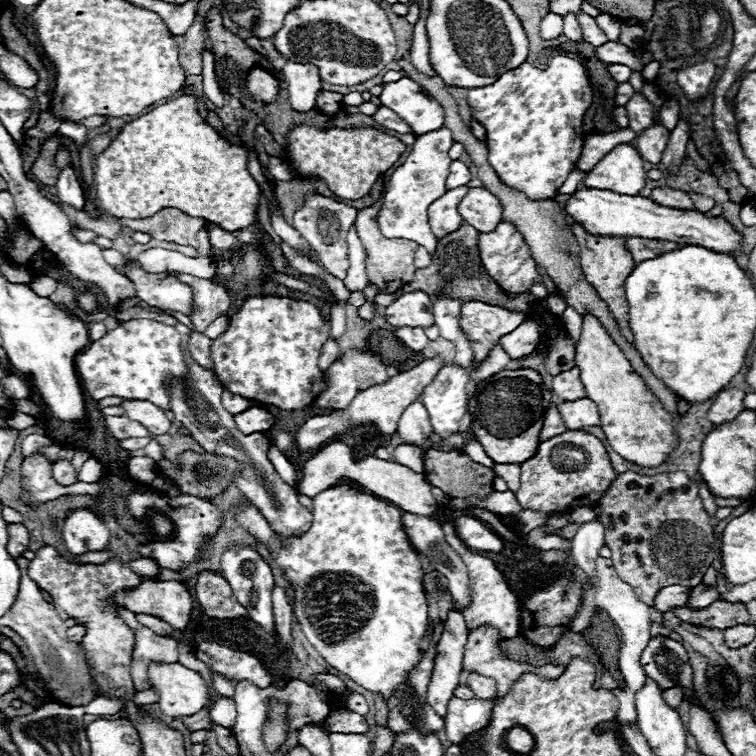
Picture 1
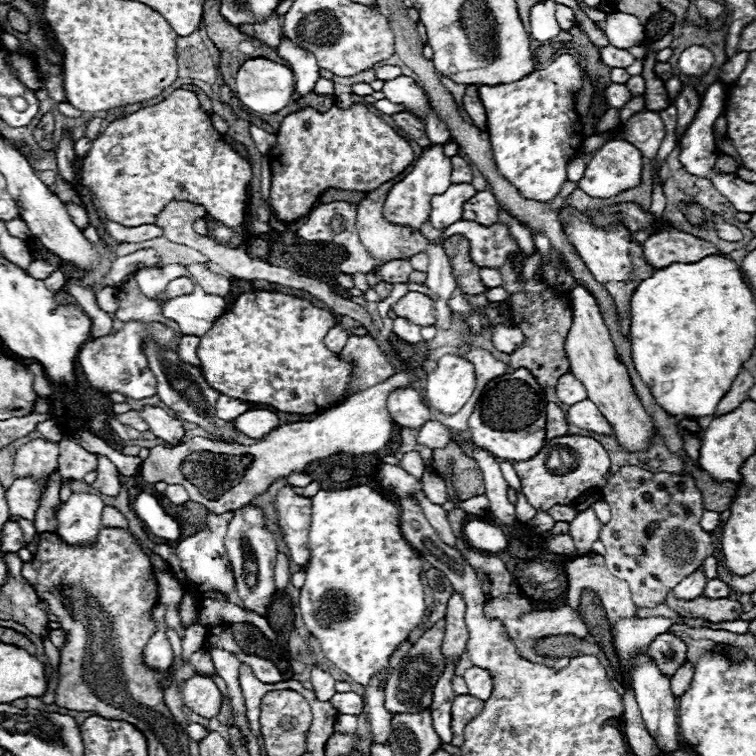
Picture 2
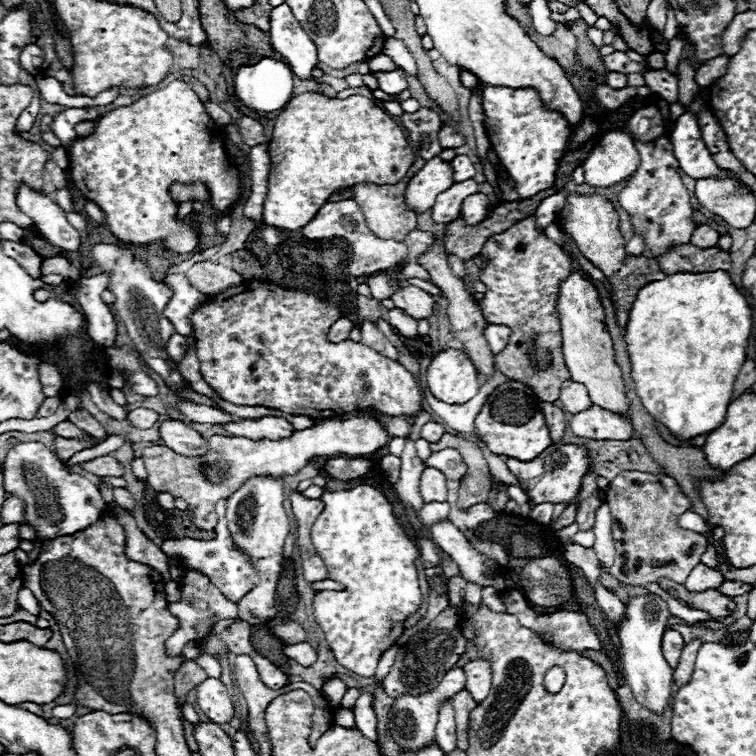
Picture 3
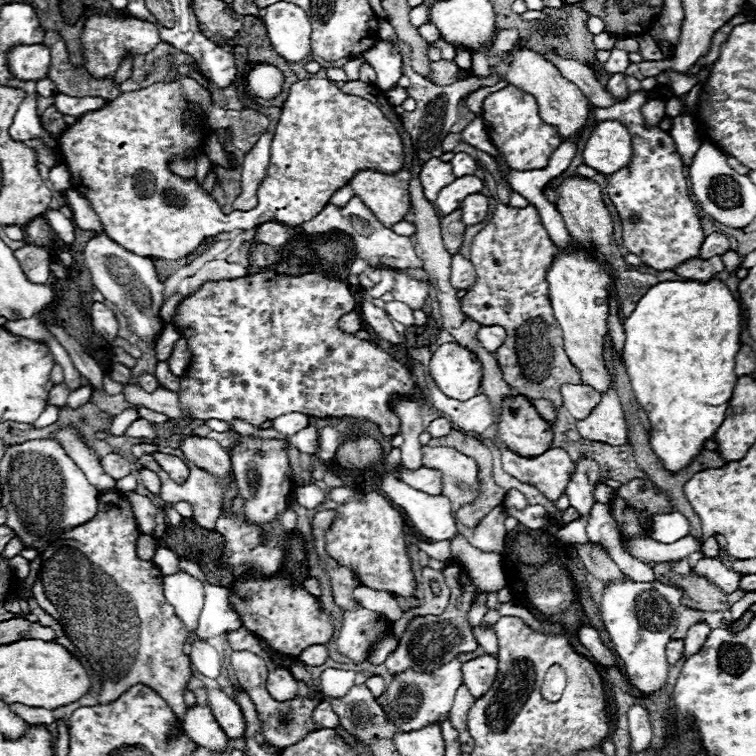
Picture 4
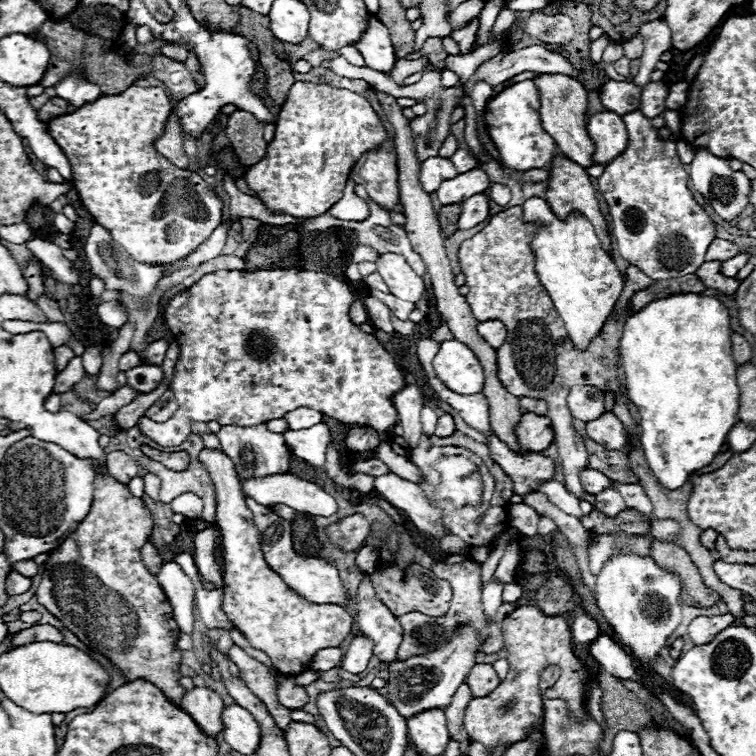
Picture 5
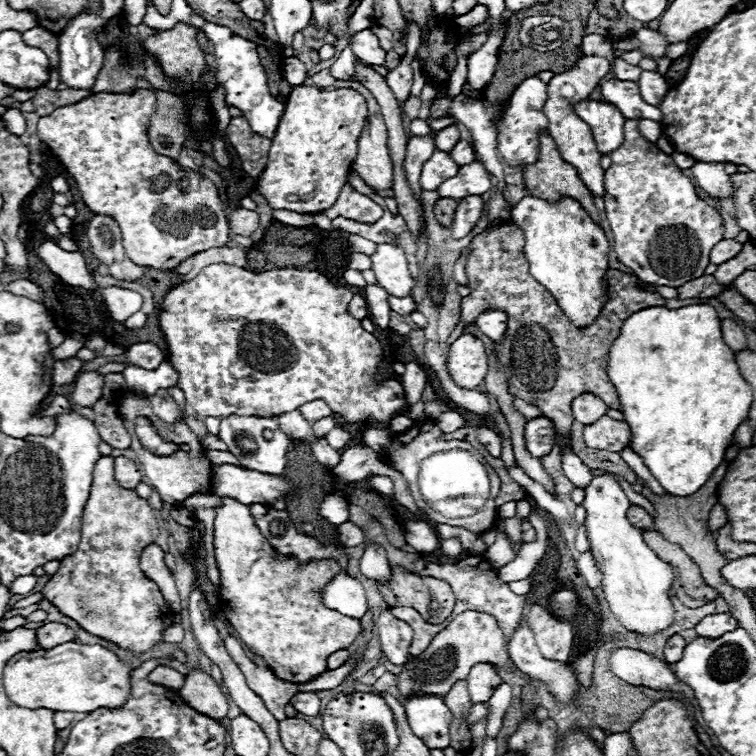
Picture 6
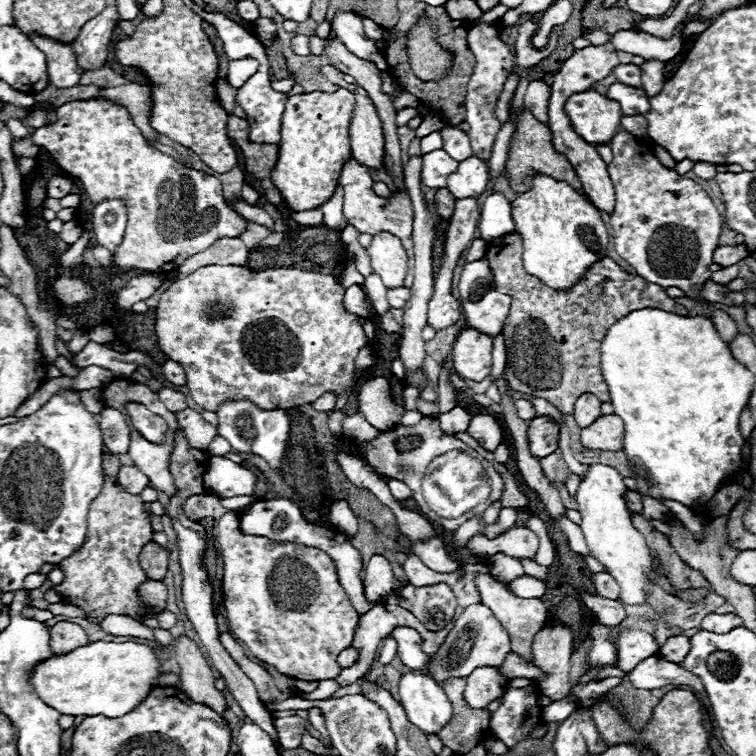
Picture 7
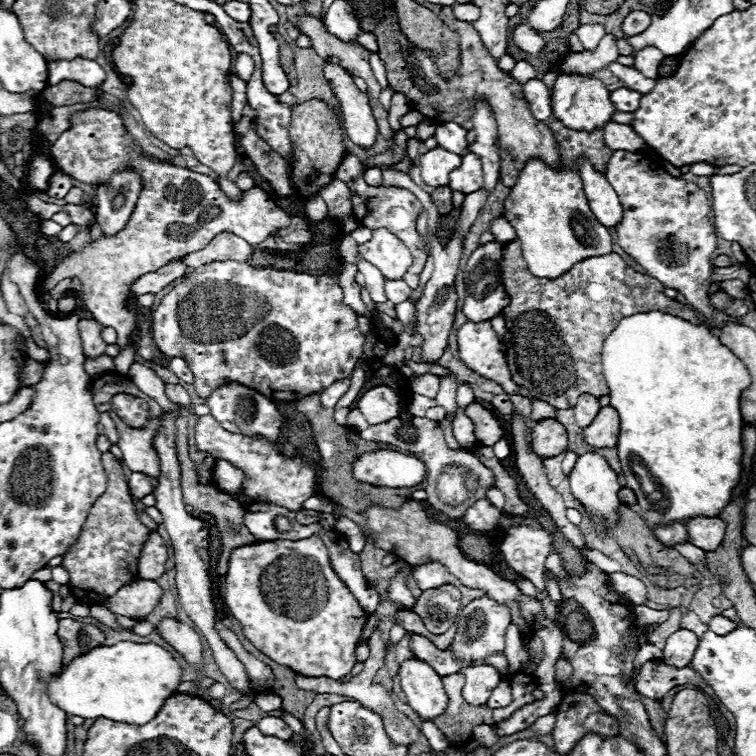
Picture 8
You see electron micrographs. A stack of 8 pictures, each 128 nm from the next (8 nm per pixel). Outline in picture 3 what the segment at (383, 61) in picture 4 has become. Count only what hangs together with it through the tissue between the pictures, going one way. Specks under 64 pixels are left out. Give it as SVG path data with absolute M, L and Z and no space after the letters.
M394 68L390 72L374 72L378 80L378 88L386 94L400 94L408 88L408 80L400 68Z

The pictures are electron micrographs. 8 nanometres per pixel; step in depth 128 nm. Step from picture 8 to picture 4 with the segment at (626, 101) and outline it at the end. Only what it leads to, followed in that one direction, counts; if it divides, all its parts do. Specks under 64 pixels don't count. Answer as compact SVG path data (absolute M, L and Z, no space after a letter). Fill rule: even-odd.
M614 74L614 76L608 80L606 90L608 90L618 102L624 102L624 100L630 96L630 92L628 92L628 88L626 88L626 82L624 82L624 76L622 76L622 74ZM676 116L672 120L672 128L668 132L678 148L678 154L682 156L682 162L688 166L692 164L692 158L698 150L698 146L702 144L702 138L698 134L698 126L694 122L692 116Z

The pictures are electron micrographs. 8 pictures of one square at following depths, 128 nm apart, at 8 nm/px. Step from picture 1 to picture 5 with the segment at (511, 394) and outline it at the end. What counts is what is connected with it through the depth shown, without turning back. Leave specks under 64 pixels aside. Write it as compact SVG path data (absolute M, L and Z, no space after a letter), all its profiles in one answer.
M522 414L522 420L516 426L516 436L520 446L528 452L544 452L554 442L550 418L538 414Z

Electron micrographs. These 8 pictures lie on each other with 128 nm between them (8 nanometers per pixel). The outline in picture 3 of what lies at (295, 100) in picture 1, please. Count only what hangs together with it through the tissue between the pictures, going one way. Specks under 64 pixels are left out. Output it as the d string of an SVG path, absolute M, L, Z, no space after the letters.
M280 4L272 10L270 44L302 80L306 80L312 74L312 68L318 64L316 46L300 22L296 22L288 4Z

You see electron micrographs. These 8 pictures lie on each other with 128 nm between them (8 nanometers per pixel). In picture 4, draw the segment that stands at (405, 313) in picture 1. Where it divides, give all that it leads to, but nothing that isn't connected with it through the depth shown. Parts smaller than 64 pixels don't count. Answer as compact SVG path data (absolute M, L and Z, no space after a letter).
M392 268L392 272L394 272L394 288L392 288L394 300L404 302L412 310L422 308L424 306L424 300L428 296L430 284L404 274L400 268Z

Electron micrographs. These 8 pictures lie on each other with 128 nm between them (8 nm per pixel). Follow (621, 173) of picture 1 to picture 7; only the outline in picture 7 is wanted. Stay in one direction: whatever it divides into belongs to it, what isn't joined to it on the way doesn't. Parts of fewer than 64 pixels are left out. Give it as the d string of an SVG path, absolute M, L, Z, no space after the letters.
M594 88L568 96L564 112L574 130L592 144L610 142L620 128L620 104Z

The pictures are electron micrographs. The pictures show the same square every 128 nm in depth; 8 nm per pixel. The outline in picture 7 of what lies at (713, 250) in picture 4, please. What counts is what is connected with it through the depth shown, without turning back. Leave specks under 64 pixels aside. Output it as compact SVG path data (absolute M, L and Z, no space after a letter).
M718 246L716 252L714 252L714 264L732 266L732 264L744 260L746 256L748 256L746 246L738 246L738 248L732 248L732 246Z

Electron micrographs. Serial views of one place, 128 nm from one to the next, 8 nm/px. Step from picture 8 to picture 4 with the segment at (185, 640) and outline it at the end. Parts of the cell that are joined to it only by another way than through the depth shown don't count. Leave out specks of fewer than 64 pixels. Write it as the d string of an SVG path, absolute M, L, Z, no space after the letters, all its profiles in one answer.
M194 704L192 708L186 710L184 732L198 746L208 748L210 752L222 752L226 748L226 742L228 742L228 736L224 734L224 730L220 730L208 704L204 704L204 706Z

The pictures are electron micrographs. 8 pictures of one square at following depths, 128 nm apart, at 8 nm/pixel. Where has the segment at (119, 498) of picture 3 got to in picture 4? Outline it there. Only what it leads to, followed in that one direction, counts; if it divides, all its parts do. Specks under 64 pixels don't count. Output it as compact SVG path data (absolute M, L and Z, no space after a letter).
M126 492L124 496L128 498L128 502L130 502L130 506L132 506L132 512L134 512L134 518L136 518L136 522L138 522L138 528L140 528L144 534L154 536L154 526L156 526L154 516L156 516L158 508L150 502L150 498L140 496L140 494L136 494L136 492Z

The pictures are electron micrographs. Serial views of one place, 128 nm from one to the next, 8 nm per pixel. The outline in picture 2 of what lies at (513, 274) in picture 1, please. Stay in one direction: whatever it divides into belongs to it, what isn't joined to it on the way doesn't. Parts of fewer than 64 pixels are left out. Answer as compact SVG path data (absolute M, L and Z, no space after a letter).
M454 222L444 230L444 234L430 244L442 244L444 236L462 234L472 244L472 262L478 268L498 268L506 262L506 256L510 252L520 252L516 240L508 232L504 224L492 224L492 226L480 226L476 222Z

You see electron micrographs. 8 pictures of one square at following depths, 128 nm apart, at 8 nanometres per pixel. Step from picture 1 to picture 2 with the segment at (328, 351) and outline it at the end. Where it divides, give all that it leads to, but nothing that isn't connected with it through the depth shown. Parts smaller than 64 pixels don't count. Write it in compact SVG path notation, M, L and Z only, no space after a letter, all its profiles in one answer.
M340 324L332 326L332 330L330 330L330 332L326 334L326 338L324 338L326 346L328 346L332 352L340 352L340 350L344 348L346 340L348 340L348 334L346 334L346 330L344 330Z

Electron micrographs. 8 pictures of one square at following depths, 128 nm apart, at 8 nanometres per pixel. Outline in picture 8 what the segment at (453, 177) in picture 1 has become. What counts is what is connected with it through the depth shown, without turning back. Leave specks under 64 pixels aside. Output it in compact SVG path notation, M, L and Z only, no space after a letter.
M444 122L444 124L440 124L436 128L434 138L438 140L440 148L464 156L466 154L466 134L468 134L468 130L462 128L460 124L456 124L456 122Z

